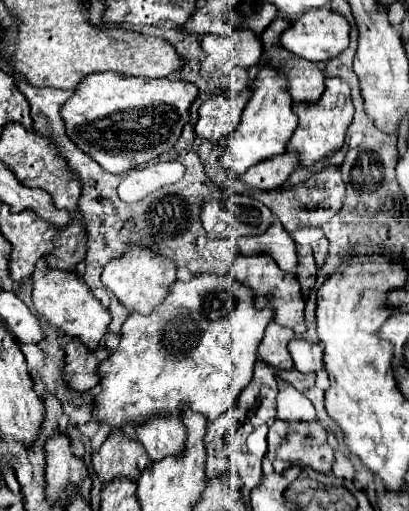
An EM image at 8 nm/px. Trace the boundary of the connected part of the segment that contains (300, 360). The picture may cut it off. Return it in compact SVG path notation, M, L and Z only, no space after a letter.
M295 335L289 341L289 353L301 373L317 373L323 369L323 347L317 341L309 341L303 335Z

